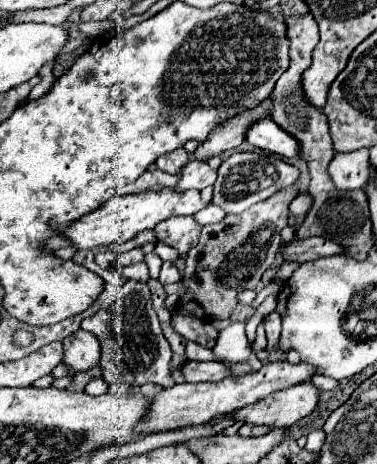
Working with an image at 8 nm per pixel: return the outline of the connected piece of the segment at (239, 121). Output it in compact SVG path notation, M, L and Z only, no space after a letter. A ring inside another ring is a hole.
M272 98L264 100L264 104L258 104L256 108L250 108L246 112L240 112L228 120L224 120L220 126L216 126L208 140L204 144L198 146L198 150L194 152L196 160L208 160L210 156L216 156L224 150L232 150L236 146L240 146L246 140L246 132L248 128L260 120L266 118L272 110Z

